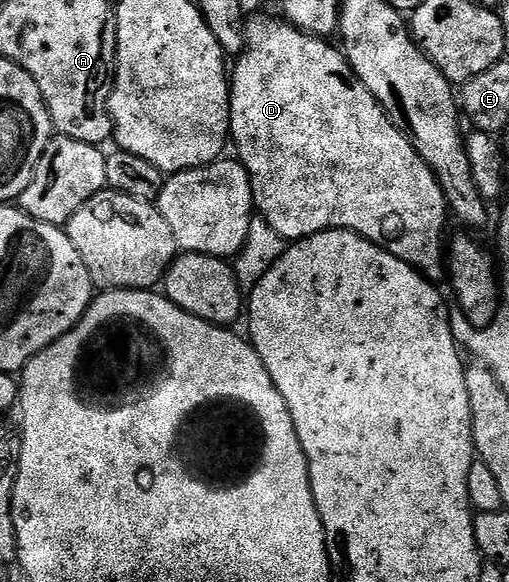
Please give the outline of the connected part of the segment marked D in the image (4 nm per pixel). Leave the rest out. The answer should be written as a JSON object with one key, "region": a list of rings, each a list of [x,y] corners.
{"region":[[[255,16],[246,21],[247,45],[243,48],[242,54],[234,61],[233,71],[229,76],[231,85],[231,135],[233,148],[237,153],[239,163],[245,166],[245,170],[251,179],[251,189],[255,199],[255,207],[258,215],[285,242],[304,240],[318,232],[327,232],[330,228],[345,228],[348,232],[356,232],[364,236],[369,242],[373,242],[379,248],[384,248],[389,254],[401,258],[401,262],[411,264],[418,272],[423,273],[428,280],[439,282],[445,276],[445,240],[443,244],[443,227],[449,220],[449,209],[442,186],[439,185],[439,177],[433,169],[423,161],[421,154],[409,142],[409,138],[403,133],[394,122],[387,117],[387,111],[379,105],[377,98],[369,94],[365,82],[357,78],[357,74],[351,69],[347,57],[343,55],[338,47],[335,48],[326,39],[310,36],[299,28],[294,28],[282,18],[274,20],[271,16]]]}

